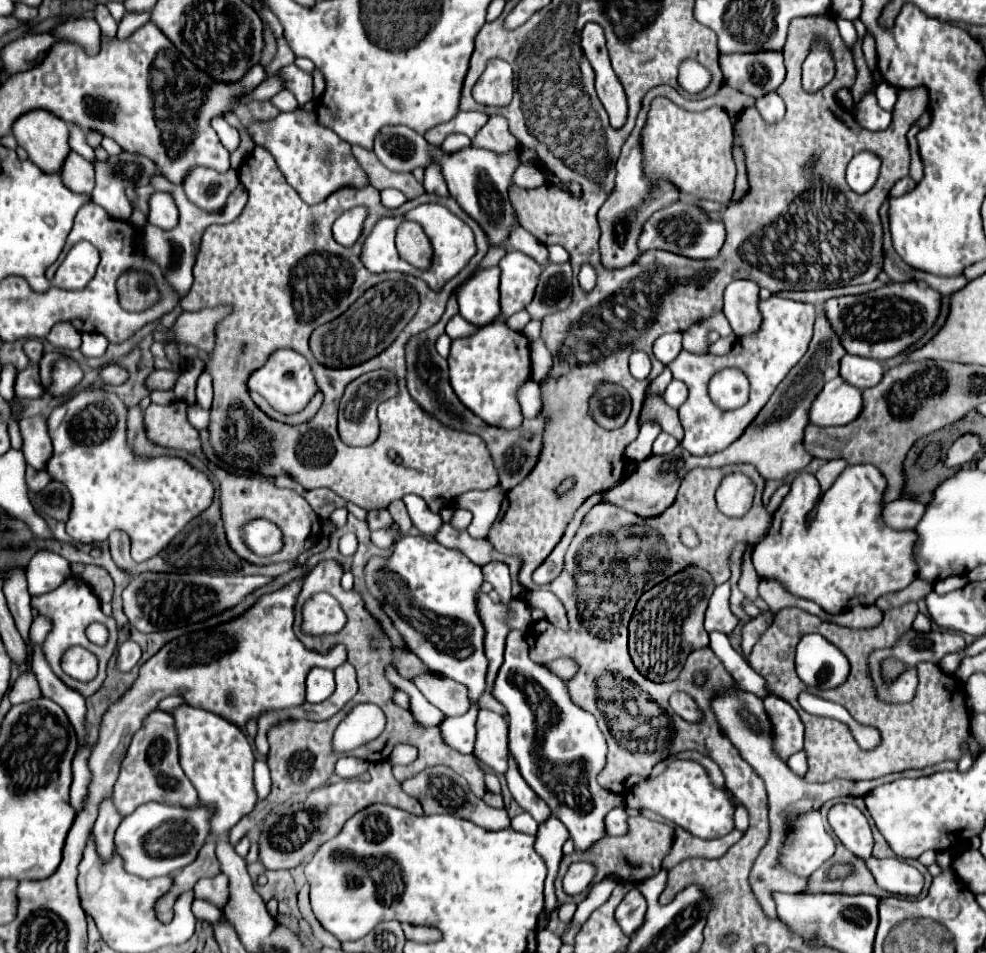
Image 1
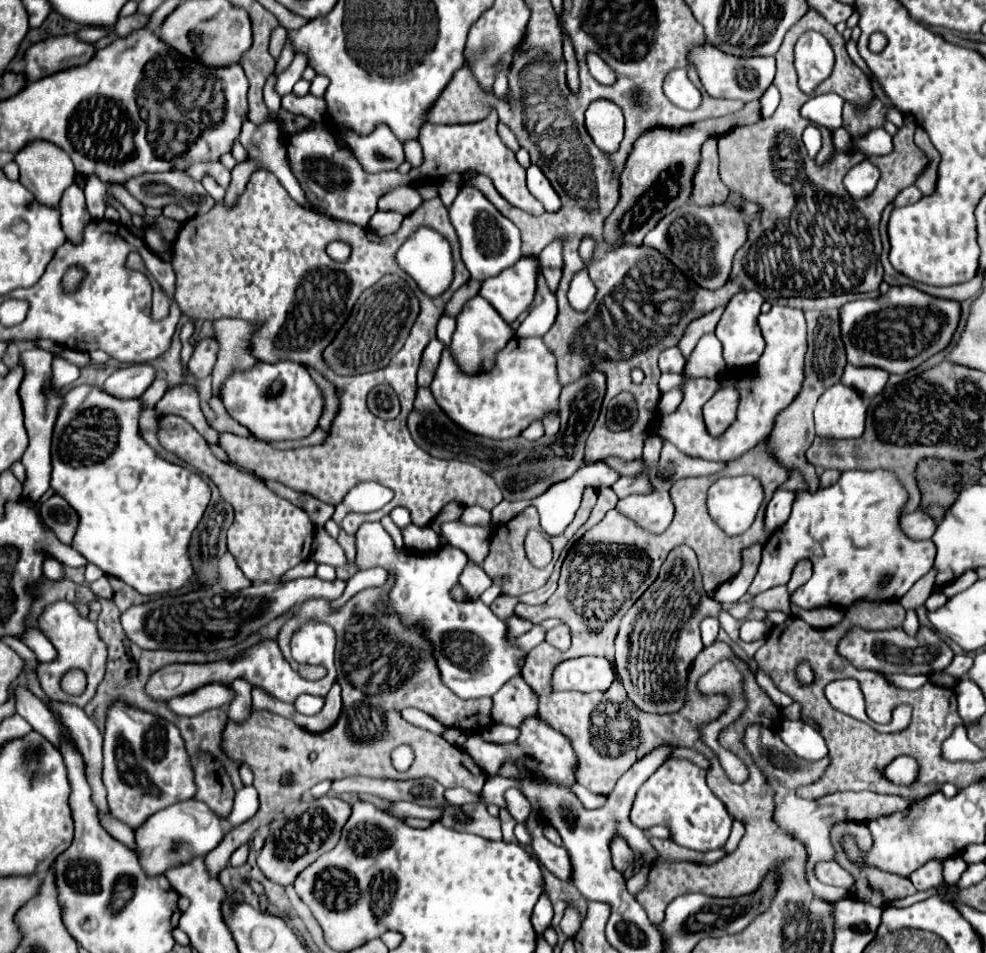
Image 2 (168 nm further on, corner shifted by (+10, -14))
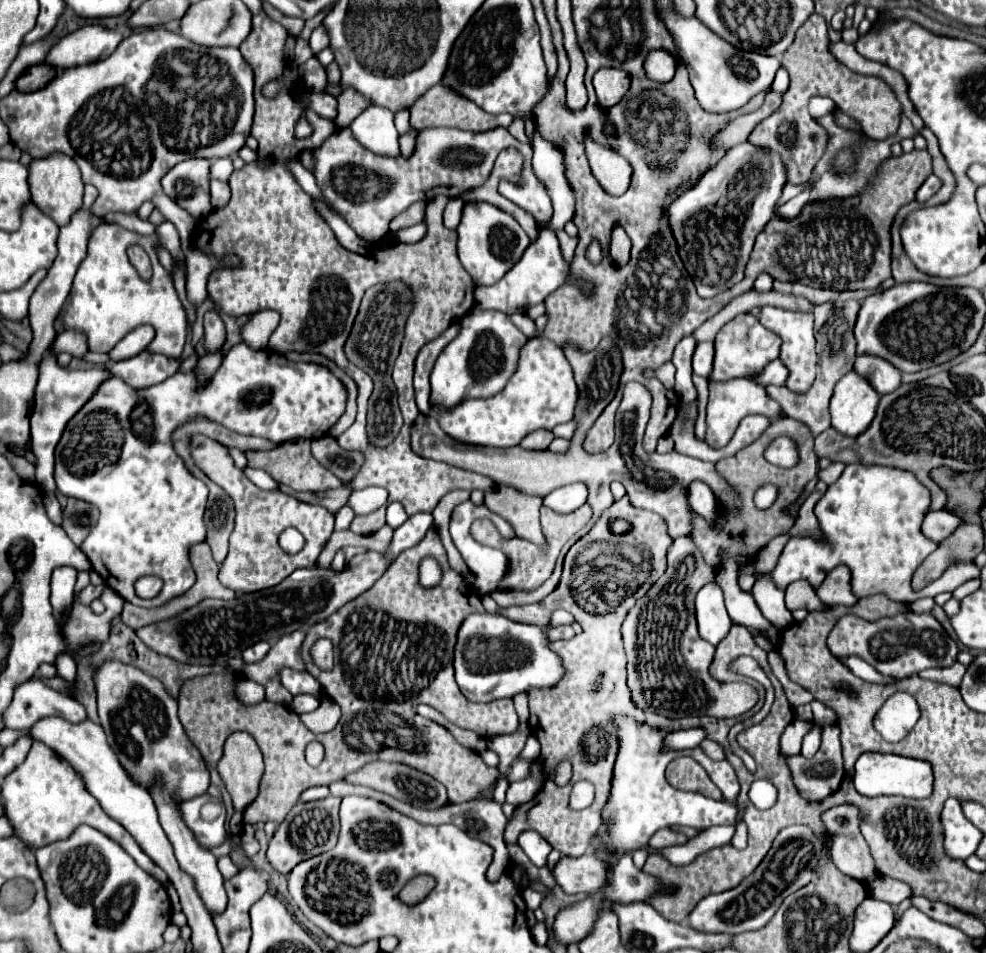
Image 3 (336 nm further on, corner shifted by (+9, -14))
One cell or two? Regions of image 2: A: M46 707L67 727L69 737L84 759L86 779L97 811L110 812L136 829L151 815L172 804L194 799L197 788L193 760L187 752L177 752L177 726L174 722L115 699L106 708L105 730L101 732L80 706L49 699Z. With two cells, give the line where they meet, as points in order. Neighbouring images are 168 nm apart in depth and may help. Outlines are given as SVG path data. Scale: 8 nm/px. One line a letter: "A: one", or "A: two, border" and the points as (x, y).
A: two, border (102, 732), (101, 781), (105, 788), (107, 807), (110, 811)

